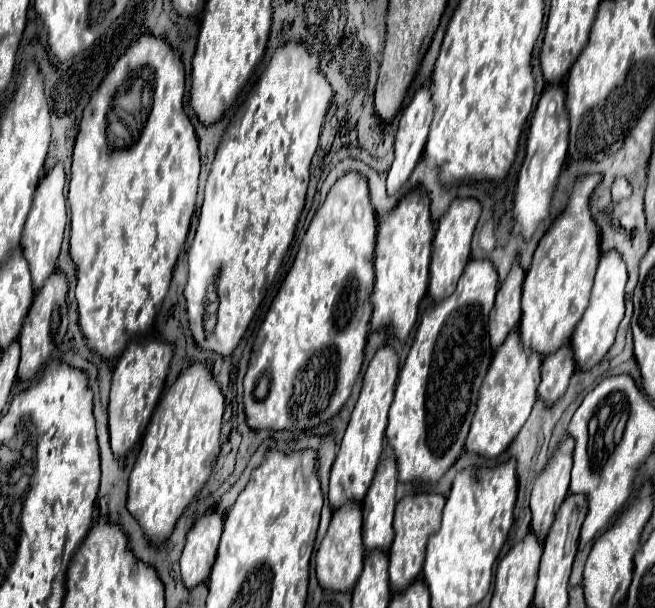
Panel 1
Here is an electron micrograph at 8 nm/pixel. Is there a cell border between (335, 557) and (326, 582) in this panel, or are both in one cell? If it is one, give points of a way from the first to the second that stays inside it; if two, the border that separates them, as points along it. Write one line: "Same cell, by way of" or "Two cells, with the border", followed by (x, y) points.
Same cell, by way of (332, 581)

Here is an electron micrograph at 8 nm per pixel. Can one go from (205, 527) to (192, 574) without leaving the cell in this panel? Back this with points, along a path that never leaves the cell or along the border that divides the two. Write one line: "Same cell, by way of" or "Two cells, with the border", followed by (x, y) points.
Same cell, by way of (198, 573)

